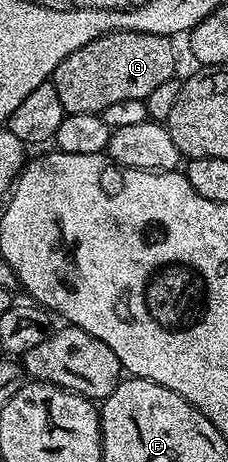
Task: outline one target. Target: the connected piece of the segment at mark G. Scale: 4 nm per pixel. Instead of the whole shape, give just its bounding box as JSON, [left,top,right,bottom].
[53,30,175,115]

